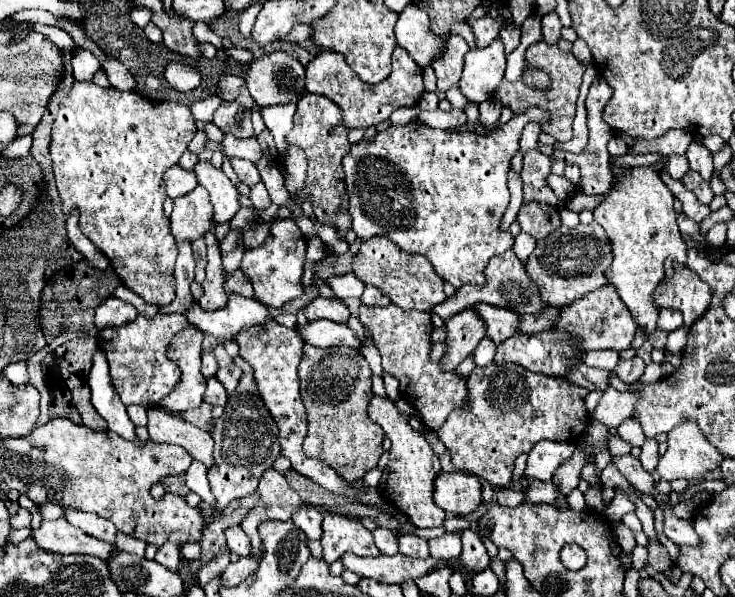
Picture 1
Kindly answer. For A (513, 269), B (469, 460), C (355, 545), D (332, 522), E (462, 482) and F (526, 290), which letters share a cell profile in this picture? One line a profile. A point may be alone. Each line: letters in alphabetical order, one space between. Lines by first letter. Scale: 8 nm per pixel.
A F
B
C D
E

